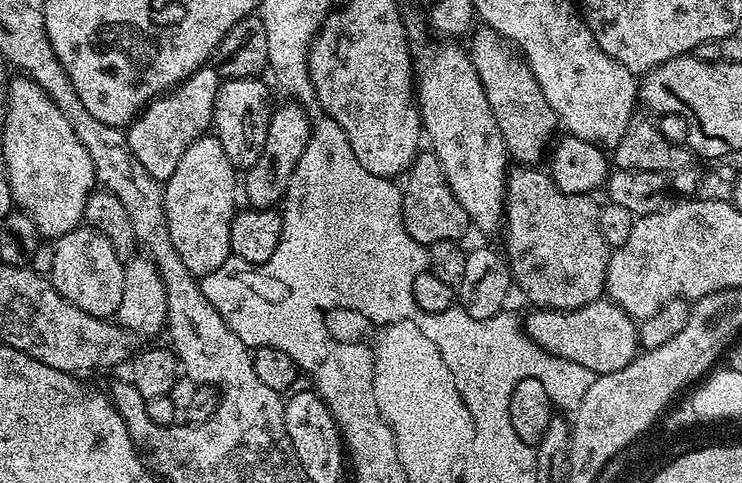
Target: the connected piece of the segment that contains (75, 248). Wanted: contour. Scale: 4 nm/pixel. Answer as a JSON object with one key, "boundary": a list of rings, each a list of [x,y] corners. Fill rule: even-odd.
{"boundary":[[[81,226],[59,237],[54,244],[53,270],[50,275],[52,285],[78,310],[101,318],[115,317],[118,306],[122,306],[125,261],[114,254],[114,246],[97,232],[95,228]]]}

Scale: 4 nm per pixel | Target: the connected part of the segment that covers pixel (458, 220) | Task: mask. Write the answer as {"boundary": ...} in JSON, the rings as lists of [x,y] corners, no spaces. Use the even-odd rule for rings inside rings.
{"boundary":[[[424,150],[417,155],[408,167],[406,179],[402,184],[402,218],[410,238],[414,242],[431,246],[436,242],[447,240],[459,241],[470,228],[468,212],[462,210],[462,202],[454,194],[450,182],[446,182],[446,174],[442,170],[442,162],[431,150]]]}

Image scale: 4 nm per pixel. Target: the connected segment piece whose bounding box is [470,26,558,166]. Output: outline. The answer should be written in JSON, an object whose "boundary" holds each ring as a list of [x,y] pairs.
{"boundary":[[[480,26],[477,32],[476,30],[477,28],[471,33],[473,36],[470,55],[474,70],[478,70],[478,78],[488,95],[490,110],[494,110],[494,122],[498,122],[504,147],[517,165],[539,165],[539,160],[543,156],[545,159],[557,135],[558,118],[554,114],[554,106],[546,102],[546,94],[542,94],[528,61],[519,51],[514,50],[509,41],[487,26]]]}

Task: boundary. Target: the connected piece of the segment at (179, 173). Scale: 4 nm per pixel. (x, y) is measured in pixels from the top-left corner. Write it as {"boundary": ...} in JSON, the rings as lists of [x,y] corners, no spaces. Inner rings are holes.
{"boundary":[[[205,134],[182,154],[174,174],[163,181],[162,187],[166,226],[170,226],[170,242],[174,242],[178,258],[182,258],[192,276],[209,276],[232,256],[230,226],[238,211],[238,169],[226,158],[220,139],[214,134]]]}

